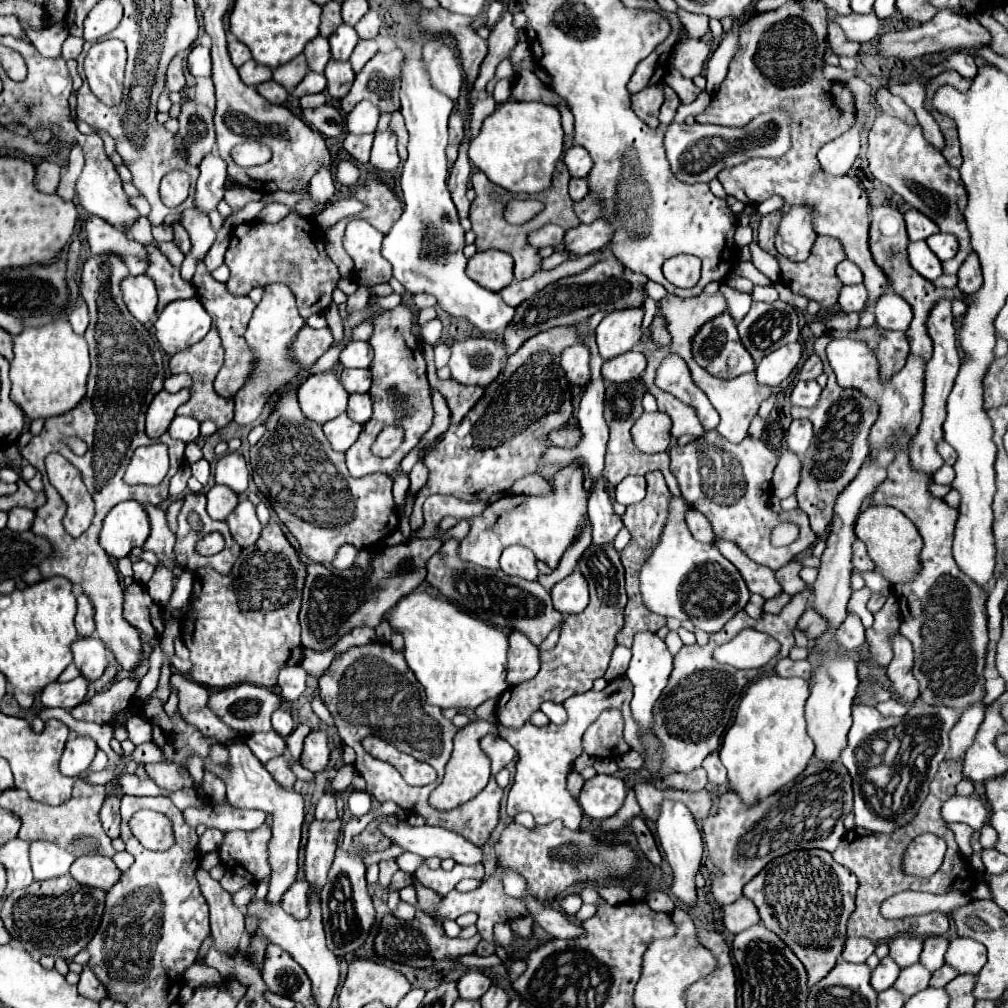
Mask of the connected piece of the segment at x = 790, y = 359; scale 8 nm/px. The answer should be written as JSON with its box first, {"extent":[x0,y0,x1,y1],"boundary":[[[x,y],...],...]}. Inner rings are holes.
{"extent":[756,343,802,387],"boundary":[[[788,343],[786,347],[780,347],[778,351],[766,355],[756,367],[758,383],[770,385],[770,387],[780,385],[796,369],[800,357],[802,357],[800,343]]]}

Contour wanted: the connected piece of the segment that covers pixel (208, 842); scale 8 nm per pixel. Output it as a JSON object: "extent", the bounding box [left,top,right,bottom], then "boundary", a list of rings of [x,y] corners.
{"extent":[200,829,222,853],"boundary":[[[206,829],[206,833],[200,837],[200,851],[208,853],[208,851],[216,851],[222,845],[222,833],[218,829]]]}

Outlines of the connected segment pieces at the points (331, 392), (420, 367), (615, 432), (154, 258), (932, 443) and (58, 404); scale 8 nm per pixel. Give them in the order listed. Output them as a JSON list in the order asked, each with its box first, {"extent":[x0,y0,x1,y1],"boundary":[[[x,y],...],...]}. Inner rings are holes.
[{"extent":[298,373,348,425],"boundary":[[[320,373],[308,377],[298,389],[298,401],[302,413],[324,425],[326,421],[342,415],[346,411],[348,393],[334,373]]]},{"extent":[346,305,434,475],"boundary":[[[398,305],[390,311],[376,311],[368,319],[374,325],[372,337],[368,343],[374,349],[374,361],[370,365],[372,387],[368,391],[372,399],[372,419],[364,423],[358,441],[346,451],[346,465],[352,475],[368,475],[370,471],[384,471],[386,475],[394,473],[406,453],[410,453],[422,439],[422,435],[432,427],[434,407],[432,407],[432,389],[426,379],[426,361],[422,355],[422,343],[412,335],[414,313],[406,305]],[[388,425],[400,425],[404,429],[404,439],[400,447],[390,457],[376,457],[372,453],[372,445],[378,433]]]},{"extent":[602,377,681,496],"boundary":[[[640,377],[628,381],[628,383],[608,383],[606,397],[604,397],[604,419],[606,419],[608,429],[610,429],[610,441],[608,441],[608,449],[606,449],[606,459],[604,459],[602,475],[604,475],[604,479],[610,485],[618,485],[628,475],[646,475],[646,473],[658,469],[658,471],[664,473],[666,483],[668,483],[668,487],[670,487],[670,491],[674,493],[674,496],[680,496],[681,490],[678,487],[678,481],[676,481],[676,477],[672,475],[672,471],[668,467],[670,465],[668,453],[654,453],[654,455],[642,453],[640,449],[636,449],[636,445],[632,443],[632,437],[630,437],[632,425],[644,413],[642,397],[646,393],[648,393],[646,385],[644,385],[644,381]]]},{"extent":[146,243,194,311],"boundary":[[[154,243],[146,245],[146,251],[150,259],[146,275],[154,281],[158,289],[158,311],[162,311],[174,299],[190,299],[194,295],[194,287],[180,277],[180,269],[172,267]]]},{"extent":[910,299,960,473],"boundary":[[[940,299],[928,319],[926,319],[926,329],[928,329],[928,335],[930,339],[934,341],[934,355],[932,359],[928,361],[926,365],[926,389],[924,389],[924,407],[922,407],[922,423],[920,423],[920,429],[918,429],[918,435],[914,437],[912,441],[912,447],[910,447],[910,459],[912,459],[912,465],[916,469],[924,469],[924,473],[934,473],[942,467],[942,459],[940,455],[936,453],[936,443],[942,439],[944,431],[942,431],[942,423],[944,423],[944,407],[946,407],[946,399],[952,391],[952,383],[956,379],[956,371],[960,369],[960,353],[958,353],[958,345],[956,345],[956,329],[952,325],[954,317],[952,317],[952,301],[950,299]]]},{"extent":[10,317,90,421],"boundary":[[[56,317],[54,321],[42,327],[26,327],[20,335],[14,337],[14,359],[10,367],[10,379],[12,379],[10,397],[14,403],[18,403],[18,407],[30,421],[64,415],[84,399],[88,371],[90,371],[90,357],[88,357],[86,341],[72,331],[66,317]]]}]

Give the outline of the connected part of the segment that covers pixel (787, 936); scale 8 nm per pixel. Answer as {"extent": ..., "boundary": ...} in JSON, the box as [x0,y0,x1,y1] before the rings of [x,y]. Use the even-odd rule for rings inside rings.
{"extent":[744,849,858,987],"boundary":[[[808,849],[808,851],[792,851],[784,857],[770,861],[750,883],[744,885],[744,895],[752,899],[752,903],[756,905],[762,923],[770,931],[774,931],[804,963],[808,971],[808,985],[812,987],[836,965],[838,957],[842,955],[844,941],[846,941],[846,921],[854,911],[856,889],[858,889],[858,879],[852,871],[838,865],[828,851]]]}

